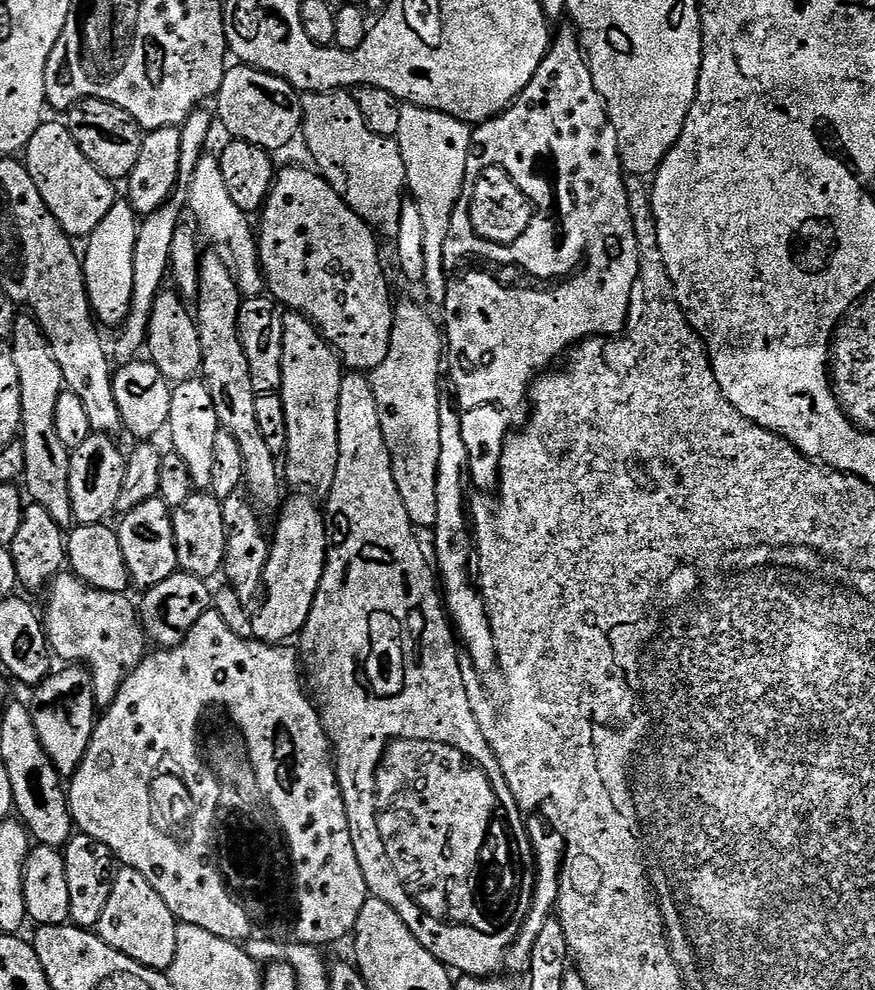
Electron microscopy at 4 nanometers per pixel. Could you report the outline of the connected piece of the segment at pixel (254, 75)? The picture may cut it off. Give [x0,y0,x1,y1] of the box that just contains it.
[214,66,304,154]

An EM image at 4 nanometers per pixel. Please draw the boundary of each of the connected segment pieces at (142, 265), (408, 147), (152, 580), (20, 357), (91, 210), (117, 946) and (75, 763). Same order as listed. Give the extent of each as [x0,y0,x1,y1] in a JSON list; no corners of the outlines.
[[118,196,185,358],[396,105,474,203],[118,499,178,590],[10,314,74,526],[26,123,118,238],[98,866,178,970],[31,666,98,778]]

